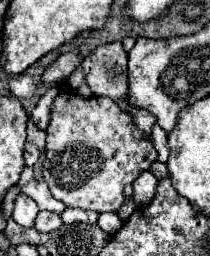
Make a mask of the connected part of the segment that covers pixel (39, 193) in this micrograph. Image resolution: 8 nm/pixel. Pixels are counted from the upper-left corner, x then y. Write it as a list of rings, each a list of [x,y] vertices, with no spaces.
[[[31,178],[23,188],[21,188],[23,194],[27,194],[29,198],[33,198],[39,206],[39,210],[51,210],[51,212],[63,212],[65,210],[65,204],[55,200],[45,184],[45,180],[37,180],[37,178]]]

